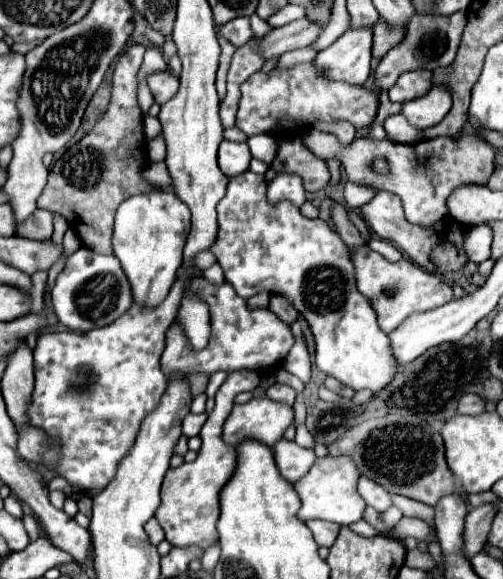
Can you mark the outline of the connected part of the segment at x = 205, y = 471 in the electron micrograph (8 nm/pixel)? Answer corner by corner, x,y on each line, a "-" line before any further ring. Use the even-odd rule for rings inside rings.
234,371
226,379
226,383
218,389
216,393
216,407
208,415
199,436
202,441
198,457
194,463
184,463
176,469
170,469
164,477
162,491
160,491
160,507
156,509
156,519
160,527
166,533
166,541
170,541
176,547
186,547
186,545
198,545
202,549
210,547
216,539
216,521
218,521
218,493
222,485
230,479
234,467
236,467
236,449
222,439
222,425
226,417
230,415
232,401
238,393
242,391
254,391
260,381
260,375
256,371

